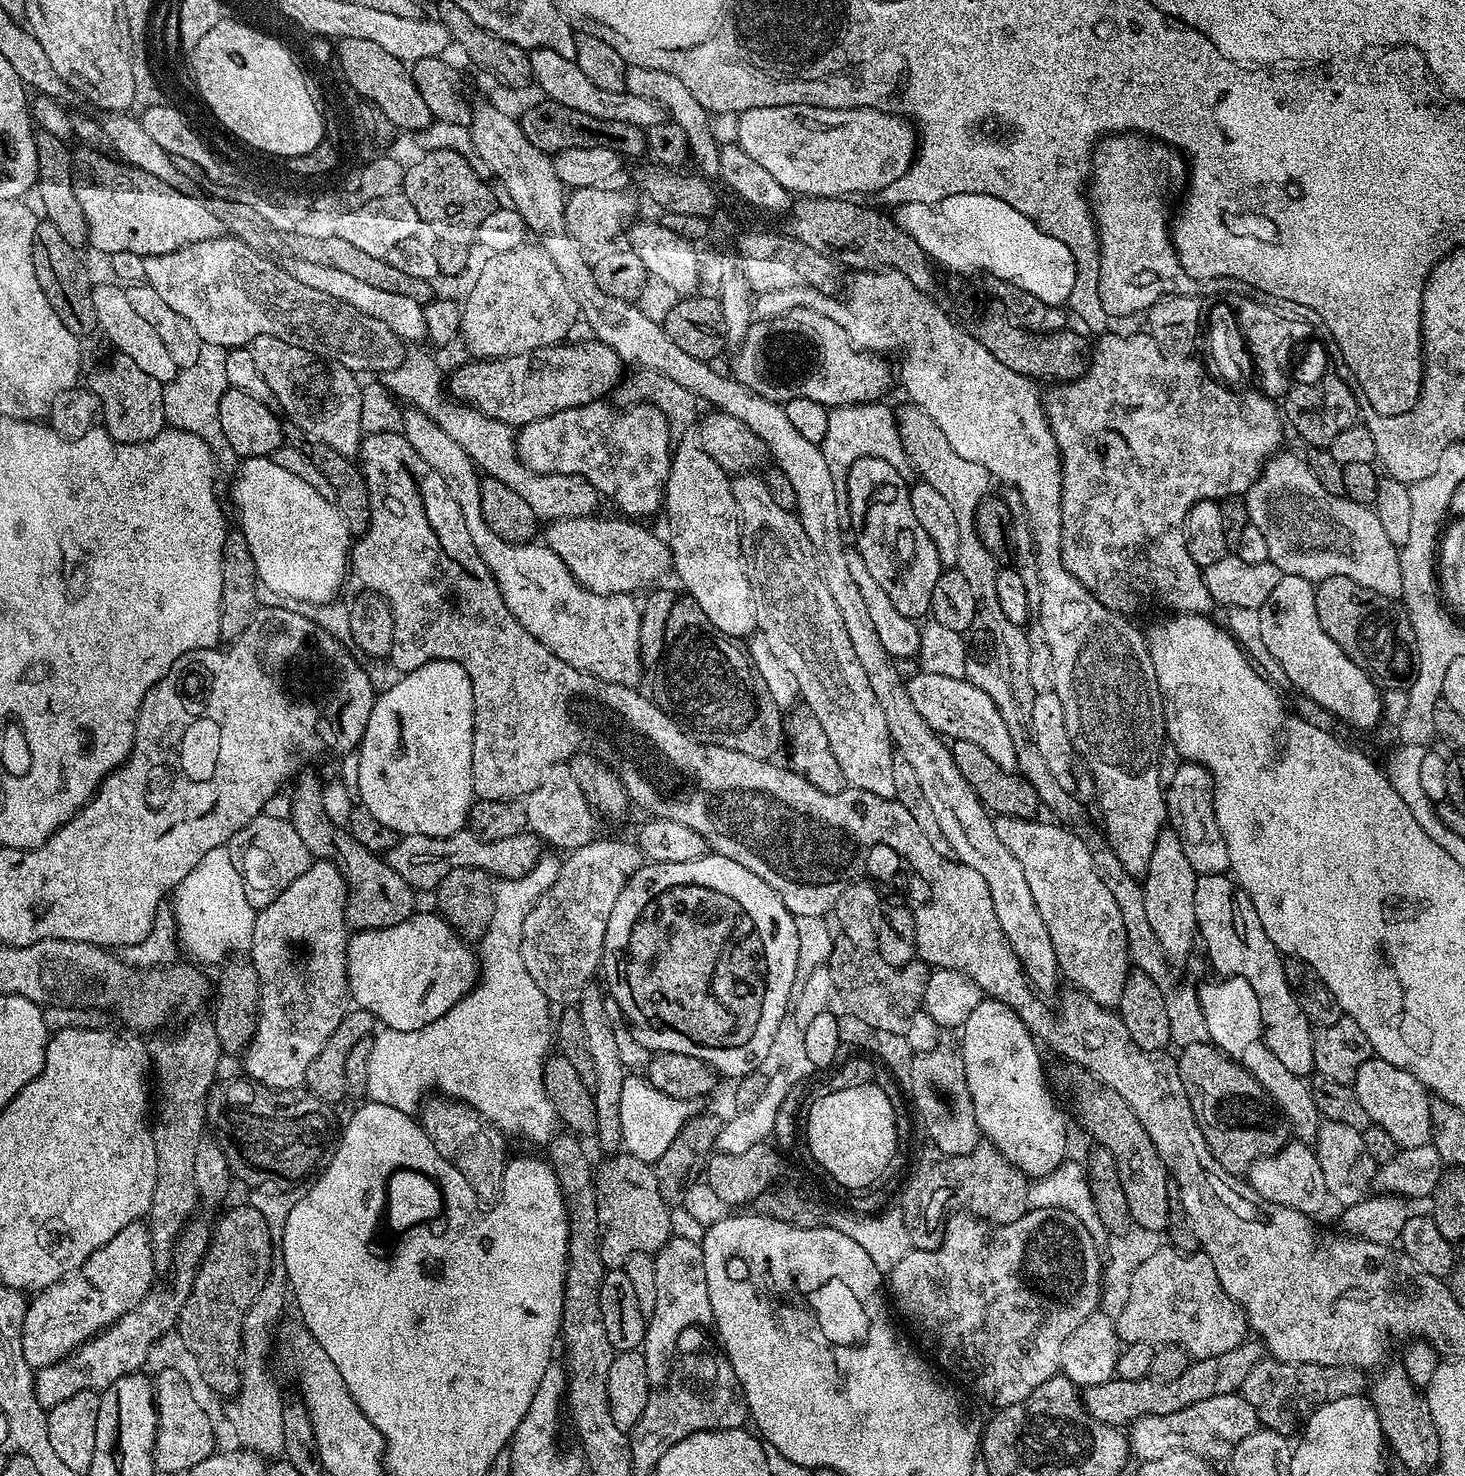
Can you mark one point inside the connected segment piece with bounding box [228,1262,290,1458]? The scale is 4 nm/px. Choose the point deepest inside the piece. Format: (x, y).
(256, 1416)

